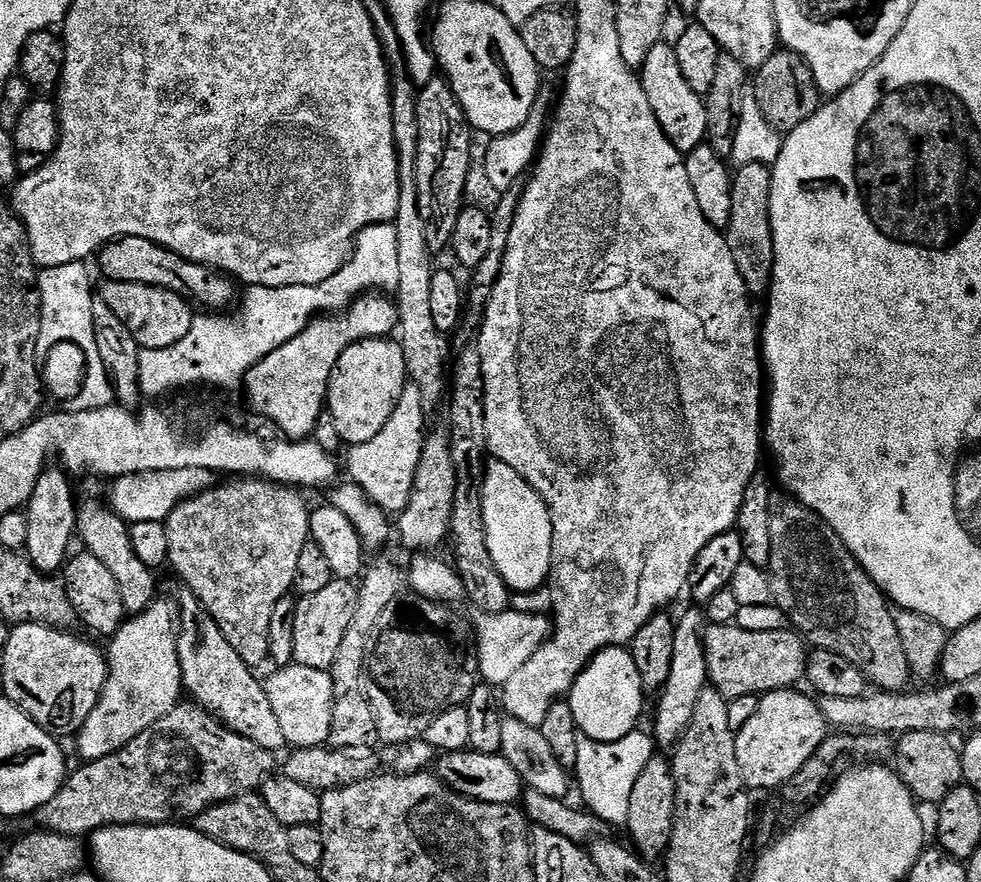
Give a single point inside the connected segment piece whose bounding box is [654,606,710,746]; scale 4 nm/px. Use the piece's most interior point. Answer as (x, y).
(688, 676)

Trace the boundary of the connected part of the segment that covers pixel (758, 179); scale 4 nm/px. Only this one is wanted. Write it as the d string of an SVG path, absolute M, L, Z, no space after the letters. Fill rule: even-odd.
M767 164L739 166L732 178L732 213L726 229L728 245L738 265L738 274L746 282L749 293L756 298L772 291L774 274L774 234L770 222L770 190L772 170Z

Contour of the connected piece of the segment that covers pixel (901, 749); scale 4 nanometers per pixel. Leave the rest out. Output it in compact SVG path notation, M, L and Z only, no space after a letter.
M914 730L903 733L895 741L896 764L894 763L894 771L921 805L938 806L946 798L946 794L950 794L950 790L964 784L960 748L952 745L948 740L951 739L943 732Z

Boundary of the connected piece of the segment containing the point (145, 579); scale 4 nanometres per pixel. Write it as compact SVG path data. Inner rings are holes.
M88 500L79 505L76 513L76 531L79 539L84 539L84 544L91 555L96 556L102 562L106 562L106 570L114 574L122 590L122 602L124 611L129 617L137 616L154 603L157 599L156 576L153 569L138 558L132 545L132 534L127 520L113 512L107 503L100 500Z

